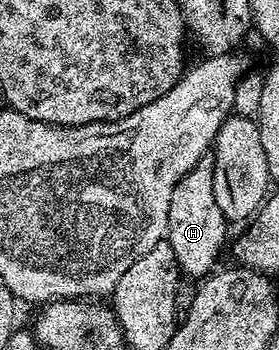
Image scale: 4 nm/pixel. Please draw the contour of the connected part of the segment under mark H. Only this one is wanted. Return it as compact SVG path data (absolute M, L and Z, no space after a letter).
M212 158L200 159L175 185L175 193L171 193L167 225L169 226L167 241L175 251L175 261L182 276L189 278L190 275L194 281L206 278L218 266L217 258L221 255L225 234L231 227L230 220L225 217L225 211L219 209L213 180Z

